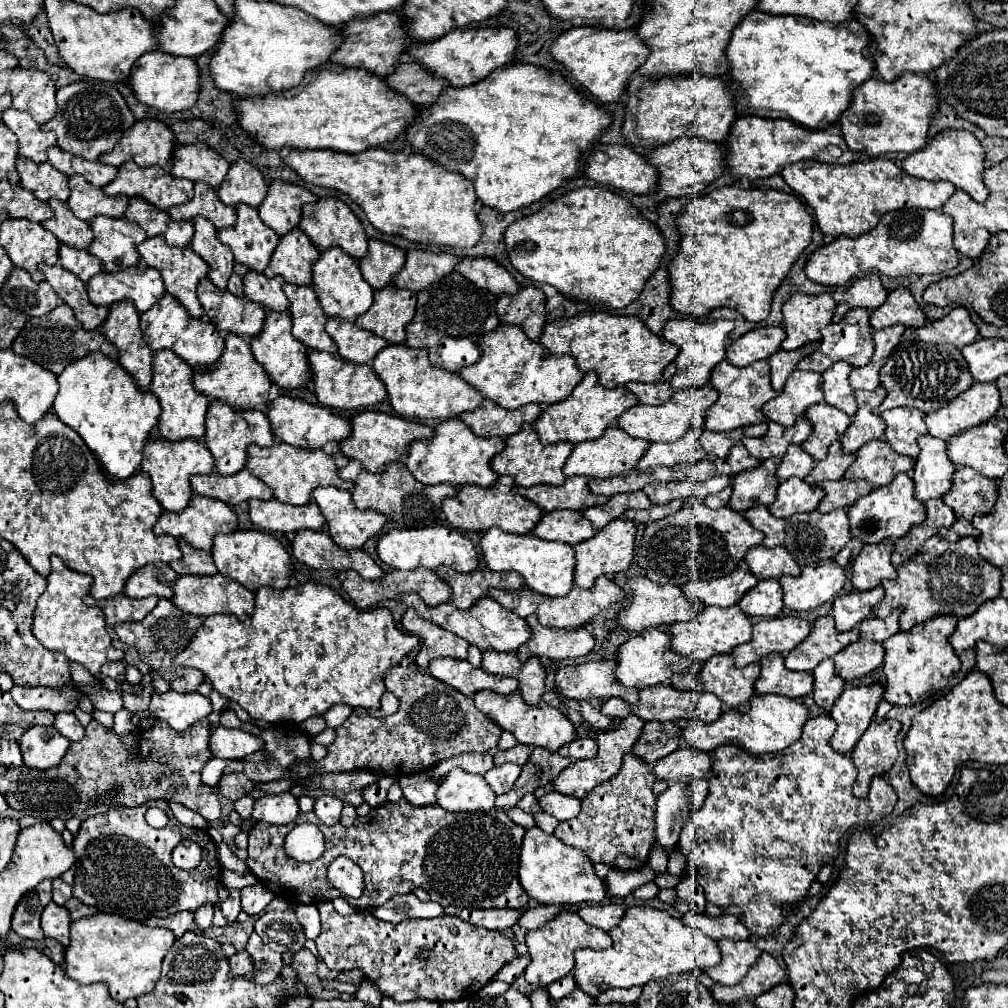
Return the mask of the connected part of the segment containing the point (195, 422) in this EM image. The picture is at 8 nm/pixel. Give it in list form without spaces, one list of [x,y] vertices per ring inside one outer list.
[[[161,349],[153,355],[153,381],[149,387],[161,405],[161,415],[157,429],[167,441],[181,441],[181,439],[201,439],[205,435],[205,413],[209,407],[209,399],[203,393],[193,389],[193,369],[181,361],[173,351]]]

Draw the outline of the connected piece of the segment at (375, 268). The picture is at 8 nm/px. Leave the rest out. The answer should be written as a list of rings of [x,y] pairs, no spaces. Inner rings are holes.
[[[369,239],[367,255],[357,259],[357,265],[365,281],[373,289],[383,289],[391,285],[393,275],[401,271],[403,263],[405,263],[405,251],[379,239]]]

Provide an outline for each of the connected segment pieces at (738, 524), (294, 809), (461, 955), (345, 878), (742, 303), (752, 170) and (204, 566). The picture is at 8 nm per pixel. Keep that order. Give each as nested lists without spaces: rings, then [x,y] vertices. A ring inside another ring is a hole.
[[[699,503],[695,507],[681,507],[677,513],[649,523],[643,533],[643,539],[639,543],[639,549],[637,549],[637,563],[653,583],[659,583],[659,585],[669,583],[669,585],[683,587],[689,581],[695,581],[699,577],[715,579],[715,577],[729,575],[735,567],[739,567],[745,553],[751,547],[761,545],[761,541],[763,541],[763,533],[757,531],[741,513],[737,513],[729,507],[721,507],[721,509],[713,511]]]
[[[289,791],[279,795],[265,795],[257,799],[253,807],[253,819],[265,821],[271,825],[295,823],[297,815],[299,815],[299,805]]]
[[[331,901],[317,905],[321,913],[321,935],[315,939],[323,963],[333,971],[361,969],[385,997],[399,1003],[413,999],[457,1001],[477,995],[495,973],[517,957],[511,939],[499,931],[481,929],[459,917],[441,915],[435,919],[405,919],[397,925],[357,911],[349,917],[339,915]]]
[[[337,857],[327,869],[327,877],[329,877],[331,885],[347,897],[357,899],[365,891],[365,881],[363,881],[361,867],[347,857]]]
[[[719,187],[703,197],[694,198],[677,217],[681,249],[671,261],[671,307],[691,317],[705,317],[717,307],[737,309],[747,321],[761,323],[769,317],[771,299],[803,249],[811,243],[813,215],[807,205],[791,193],[775,189]]]
[[[755,115],[739,117],[733,123],[725,145],[729,149],[729,157],[727,157],[729,171],[739,179],[747,177],[749,181],[781,173],[785,165],[803,161],[803,159],[843,165],[843,163],[855,163],[861,157],[859,153],[849,151],[839,125],[831,125],[829,129],[805,129],[797,125],[795,121],[763,119]]]
[[[177,541],[183,557],[179,561],[171,561],[169,567],[177,575],[215,575],[215,563],[211,559],[209,551],[199,551],[193,549],[187,541]]]

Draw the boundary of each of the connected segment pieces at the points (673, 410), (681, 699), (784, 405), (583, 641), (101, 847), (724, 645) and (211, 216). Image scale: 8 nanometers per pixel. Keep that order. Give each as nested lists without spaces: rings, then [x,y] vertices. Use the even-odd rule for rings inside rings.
[[[711,385],[689,387],[689,389],[683,389],[683,391],[675,391],[673,397],[665,405],[657,405],[657,407],[635,405],[635,407],[627,409],[617,419],[617,425],[625,433],[629,433],[631,437],[637,437],[637,439],[645,439],[645,441],[677,441],[693,425],[693,419],[695,419],[695,427],[705,425],[705,413],[717,401],[717,397],[719,397],[719,393]]]
[[[661,683],[661,685],[653,685],[649,689],[641,689],[639,691],[639,701],[635,705],[629,705],[625,701],[621,701],[619,697],[611,697],[603,703],[601,713],[607,717],[617,717],[617,719],[625,719],[627,715],[637,715],[643,721],[673,721],[673,719],[691,719],[697,717],[705,723],[713,723],[719,715],[721,715],[721,701],[717,701],[715,695],[707,693],[707,691],[679,691],[675,687],[671,687],[669,683]]]
[[[793,371],[783,391],[763,405],[763,413],[767,421],[775,421],[783,427],[791,427],[799,417],[803,417],[805,409],[813,403],[823,401],[821,389],[823,377],[815,371]]]
[[[529,615],[527,623],[531,627],[531,639],[517,649],[519,661],[527,657],[549,657],[549,659],[567,659],[567,657],[581,657],[587,655],[595,639],[585,627],[575,629],[551,629],[543,627],[537,617]]]
[[[147,801],[145,805],[133,809],[109,809],[105,821],[101,813],[89,817],[75,835],[73,849],[77,855],[73,895],[103,913],[141,921],[149,917],[169,917],[179,911],[197,911],[203,903],[217,905],[219,901],[217,887],[221,879],[221,865],[215,843],[209,839],[207,831],[181,825],[165,801]],[[149,807],[165,809],[169,825],[163,829],[149,827],[145,821],[145,811]],[[185,839],[203,847],[203,861],[193,871],[177,869],[171,861],[171,851]]]
[[[737,605],[727,607],[727,609],[703,607],[691,621],[673,623],[667,633],[671,633],[671,647],[675,653],[689,655],[689,657],[699,659],[699,661],[707,661],[713,655],[731,653],[733,647],[747,643],[751,639],[751,621],[745,613],[741,613],[741,609]]]
[[[203,181],[195,183],[195,193],[191,197],[191,201],[177,205],[173,209],[169,209],[169,215],[173,221],[183,221],[183,219],[193,219],[195,215],[201,215],[205,219],[209,219],[217,229],[229,227],[235,223],[237,215],[235,209],[225,205],[219,197],[217,191],[211,189],[209,185],[205,185]]]

